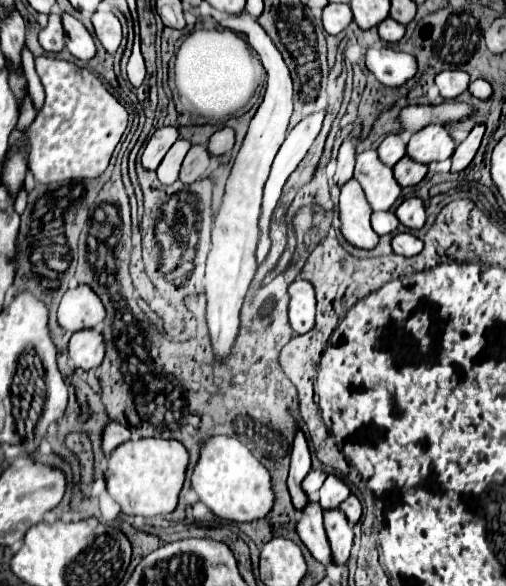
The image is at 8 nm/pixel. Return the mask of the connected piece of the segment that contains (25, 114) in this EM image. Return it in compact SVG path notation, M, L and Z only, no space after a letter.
M26 88L26 92L24 92L24 106L20 106L20 118L18 120L22 120L22 124L16 124L16 128L22 132L22 130L26 130L30 124L32 124L32 120L34 120L34 116L36 116L36 108L34 108L34 102L32 102L32 98L30 98L30 94L28 94L28 88Z

